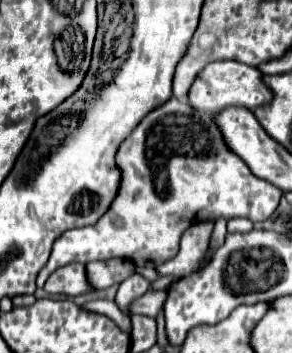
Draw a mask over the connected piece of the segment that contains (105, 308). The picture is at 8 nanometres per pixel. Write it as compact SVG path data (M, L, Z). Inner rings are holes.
M93 300L93 302L87 302L85 304L85 310L91 310L91 312L101 312L105 316L111 316L121 328L123 332L131 332L131 320L129 316L125 316L115 302L109 302L109 300Z

